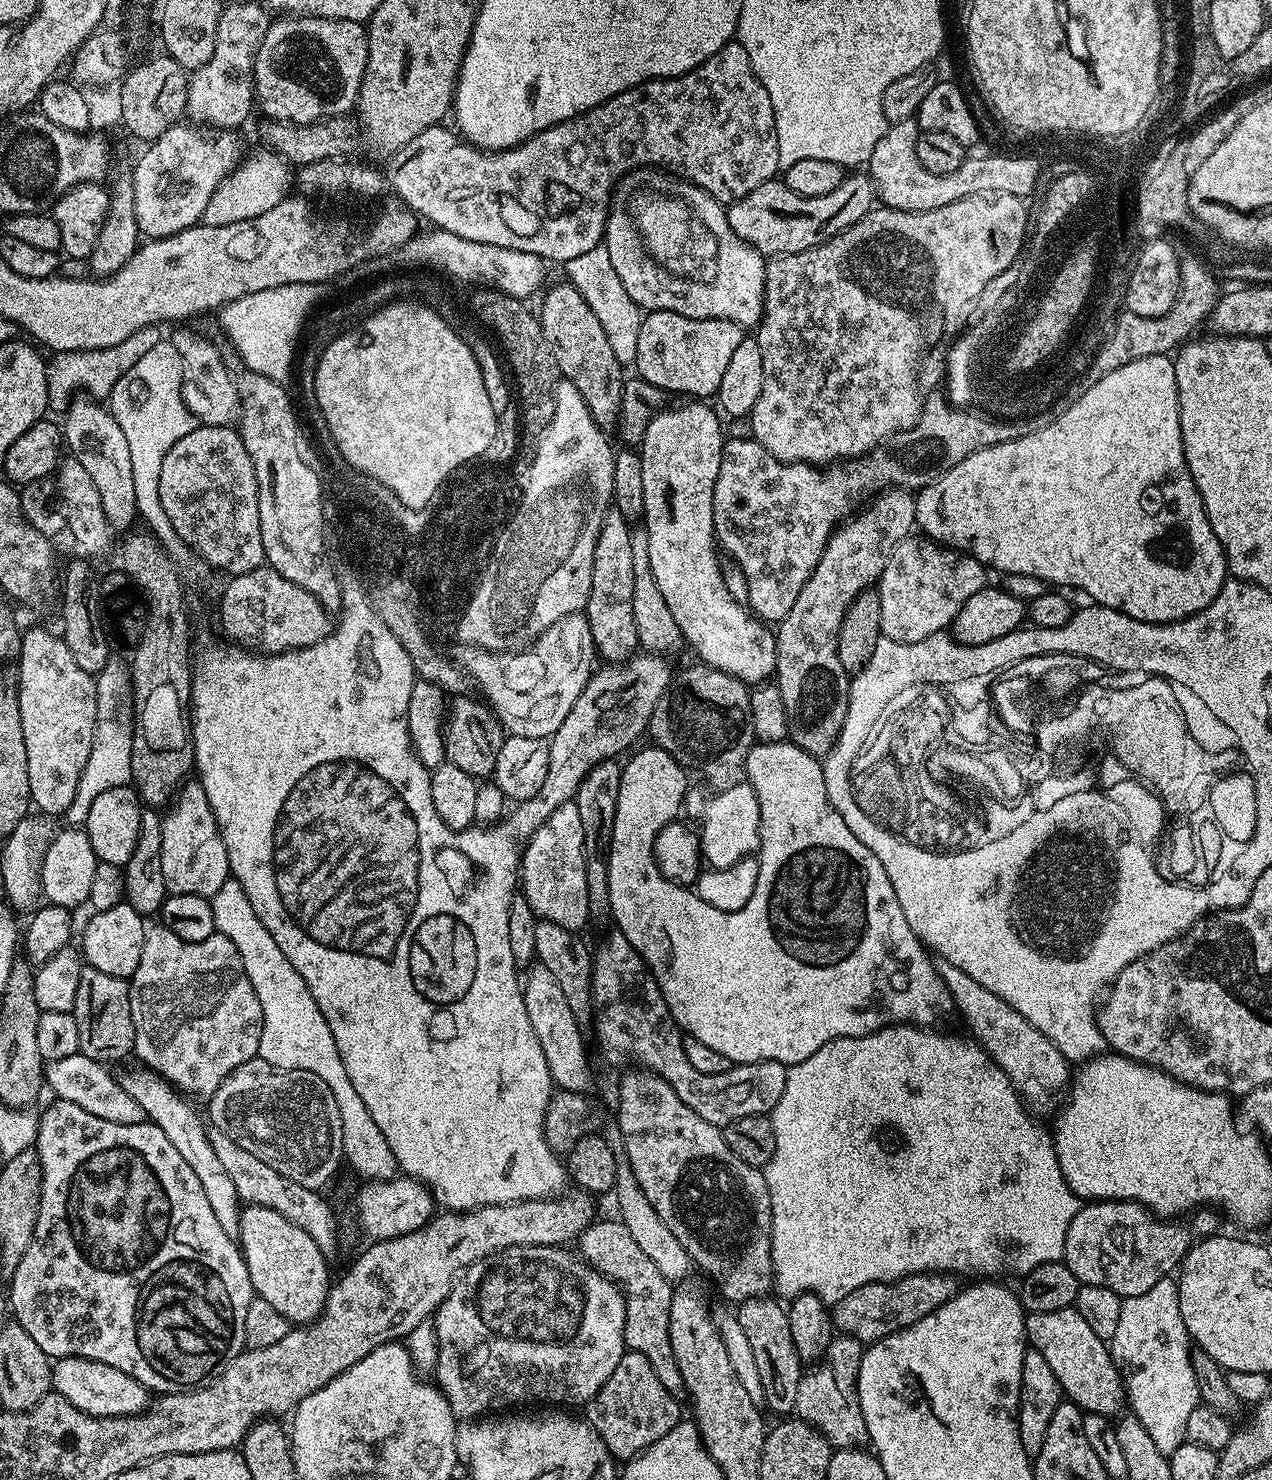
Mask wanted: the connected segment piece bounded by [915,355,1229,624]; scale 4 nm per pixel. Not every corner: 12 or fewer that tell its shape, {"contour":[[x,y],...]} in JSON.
{"contour":[[1171,355],[915,493],[927,539],[1138,622],[1229,571]]}

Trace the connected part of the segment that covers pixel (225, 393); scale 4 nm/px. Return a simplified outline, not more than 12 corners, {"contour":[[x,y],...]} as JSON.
{"contour":[[188,327],[168,338],[182,358],[183,401],[201,425],[240,412],[217,346]]}

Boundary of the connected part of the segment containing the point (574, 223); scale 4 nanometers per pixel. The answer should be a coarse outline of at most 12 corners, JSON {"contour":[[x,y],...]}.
{"contour":[[738,42],[501,152],[443,123],[387,161],[433,229],[565,262],[612,190],[725,206],[781,171]]}

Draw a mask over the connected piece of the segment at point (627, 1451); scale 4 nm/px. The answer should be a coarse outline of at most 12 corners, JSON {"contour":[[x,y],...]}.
{"contour":[[628,1350],[586,1419],[627,1462],[682,1418],[654,1366]]}

